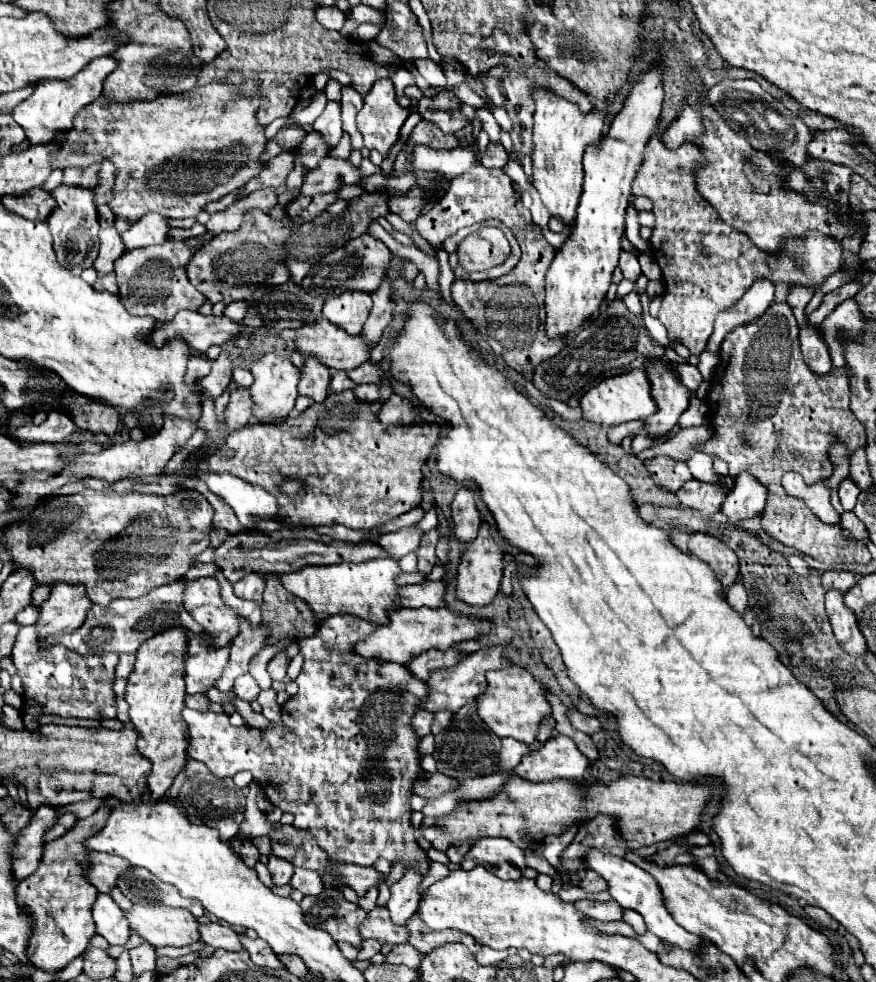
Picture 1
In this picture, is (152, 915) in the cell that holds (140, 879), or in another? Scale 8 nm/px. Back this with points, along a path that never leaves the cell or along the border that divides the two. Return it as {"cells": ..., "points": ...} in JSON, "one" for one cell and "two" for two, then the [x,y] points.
{"cells":"two","points":[[133,905],[146,904],[151,906],[168,906],[169,908],[184,908],[190,910],[193,916],[198,917]]}

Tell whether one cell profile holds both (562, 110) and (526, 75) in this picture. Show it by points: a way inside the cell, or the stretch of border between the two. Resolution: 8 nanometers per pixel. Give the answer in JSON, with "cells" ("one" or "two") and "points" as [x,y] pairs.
{"cells":"two","points":[[535,111],[533,88],[536,85],[544,86],[544,89],[551,89],[555,94],[559,94],[560,97],[579,105],[582,111]]}

